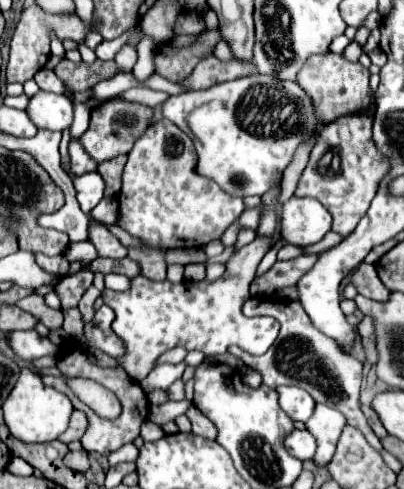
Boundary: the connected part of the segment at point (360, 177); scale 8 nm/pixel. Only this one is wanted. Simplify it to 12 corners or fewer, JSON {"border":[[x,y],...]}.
{"border":[[370,105],[328,123],[296,197],[318,199],[350,235],[388,159],[372,143]]}

